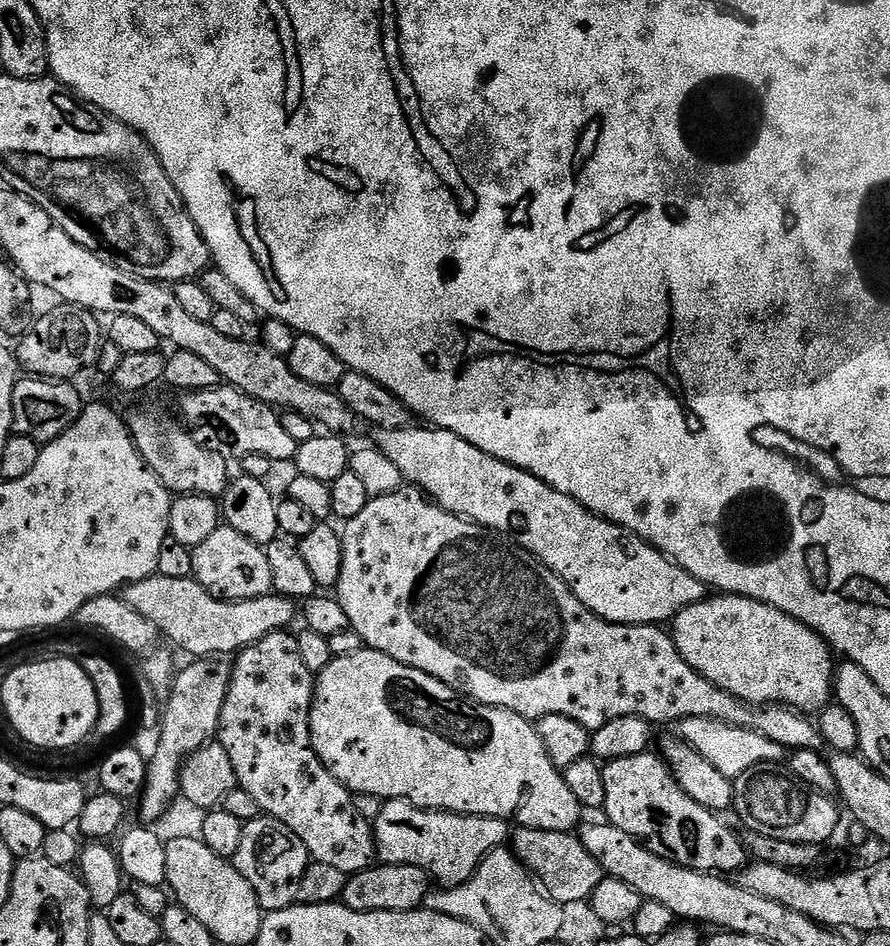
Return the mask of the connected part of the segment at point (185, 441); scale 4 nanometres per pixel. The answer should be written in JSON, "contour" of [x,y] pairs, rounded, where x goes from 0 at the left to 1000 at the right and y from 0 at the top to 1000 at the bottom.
{"contour":[[[162,431],[143,441],[144,456],[162,492],[194,522],[219,522],[246,526],[256,517],[257,487],[228,474],[197,439],[188,440],[175,431]]]}

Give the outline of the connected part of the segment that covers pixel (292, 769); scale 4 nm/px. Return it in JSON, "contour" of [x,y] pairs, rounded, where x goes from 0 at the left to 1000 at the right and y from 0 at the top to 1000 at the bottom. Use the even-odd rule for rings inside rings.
{"contour":[[[324,666],[304,668],[304,670],[297,672],[290,679],[285,679],[281,684],[271,685],[264,698],[265,703],[262,701],[258,706],[261,720],[256,726],[256,733],[252,739],[249,755],[247,756],[245,784],[252,790],[254,797],[258,797],[258,810],[263,810],[263,818],[265,819],[267,832],[276,835],[276,839],[281,839],[281,844],[285,844],[285,848],[290,848],[296,862],[307,863],[312,869],[317,869],[326,877],[330,877],[330,882],[335,882],[335,886],[339,886],[339,894],[344,894],[347,906],[354,912],[362,915],[376,915],[379,920],[384,920],[392,924],[419,916],[425,909],[419,872],[411,865],[407,865],[407,860],[402,860],[402,855],[398,853],[398,848],[396,847],[397,838],[391,836],[388,829],[382,829],[380,822],[375,822],[370,818],[366,810],[356,801],[355,795],[351,791],[351,777],[348,776],[348,763],[346,760],[348,759],[348,751],[351,749],[353,711],[344,708],[344,703],[339,700],[339,691],[335,688],[335,679],[331,671]]]}

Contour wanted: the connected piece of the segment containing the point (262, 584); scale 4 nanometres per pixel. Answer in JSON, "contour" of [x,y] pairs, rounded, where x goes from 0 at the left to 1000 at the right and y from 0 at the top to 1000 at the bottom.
{"contour":[[[255,556],[243,558],[231,573],[216,580],[216,609],[246,634],[284,634],[306,626],[303,598],[297,579]]]}

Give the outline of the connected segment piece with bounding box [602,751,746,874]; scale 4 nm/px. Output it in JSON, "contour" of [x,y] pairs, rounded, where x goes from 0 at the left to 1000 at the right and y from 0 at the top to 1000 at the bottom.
{"contour":[[[726,794],[712,801],[684,803],[678,809],[681,848],[676,858],[683,862],[682,870],[703,877],[703,882],[725,892],[739,907],[748,907],[767,918],[801,924],[830,922],[838,913],[835,887],[826,884],[806,859],[784,852],[762,831],[745,802],[733,798]]]}

